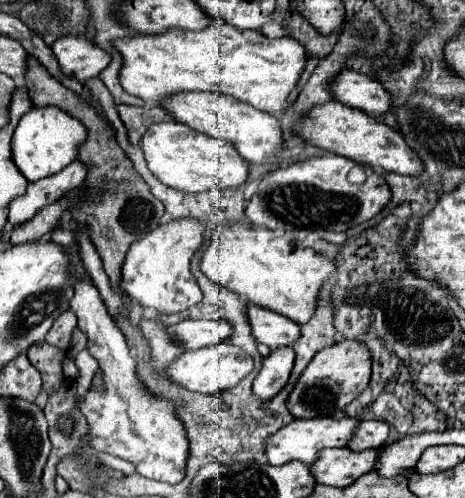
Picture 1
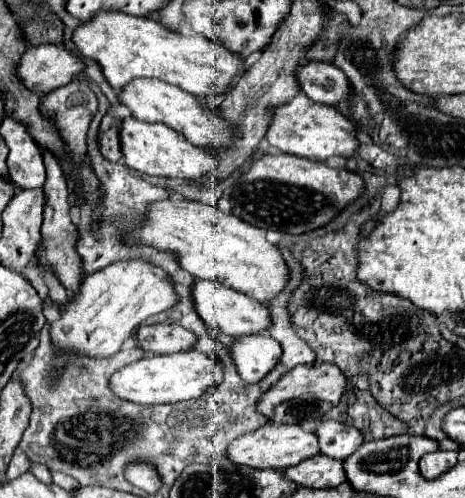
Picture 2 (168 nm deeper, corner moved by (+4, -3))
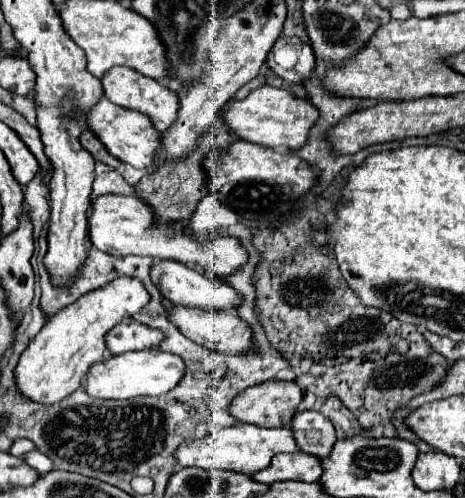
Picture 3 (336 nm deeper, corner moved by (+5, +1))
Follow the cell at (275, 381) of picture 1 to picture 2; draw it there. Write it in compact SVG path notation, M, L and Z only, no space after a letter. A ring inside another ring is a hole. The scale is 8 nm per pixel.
M260 331L260 335L238 335L234 343L228 345L228 351L236 363L238 375L246 383L258 383L266 377L282 355L280 343L274 341L268 331Z

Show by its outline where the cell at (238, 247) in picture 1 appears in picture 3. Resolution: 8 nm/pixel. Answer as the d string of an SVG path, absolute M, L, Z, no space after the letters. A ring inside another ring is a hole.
M103 195L93 203L93 213L89 219L89 237L91 243L109 255L143 255L155 261L173 259L187 267L201 269L203 273L215 275L219 279L227 279L237 269L241 269L249 261L247 249L243 249L239 237L215 233L213 241L201 241L191 229L181 227L177 221L159 223L155 209L145 203L141 197L131 195Z

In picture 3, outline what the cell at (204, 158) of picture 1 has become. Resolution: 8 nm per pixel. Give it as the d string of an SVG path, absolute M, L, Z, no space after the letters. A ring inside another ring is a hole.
M101 99L97 103L97 107L93 107L93 111L87 115L87 119L89 119L89 123L87 123L89 129L97 133L97 137L103 141L103 145L107 147L107 151L113 157L117 157L123 163L137 167L137 169L149 169L155 165L163 135L147 115L119 107L119 105L113 105L107 99Z

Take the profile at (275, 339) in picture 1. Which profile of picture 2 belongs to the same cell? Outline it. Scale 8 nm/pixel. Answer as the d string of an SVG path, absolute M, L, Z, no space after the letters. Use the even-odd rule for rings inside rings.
M194 279L192 299L194 303L198 303L198 299L210 303L218 329L230 337L260 333L270 327L270 315L264 303L256 303L256 299L240 295L222 283Z

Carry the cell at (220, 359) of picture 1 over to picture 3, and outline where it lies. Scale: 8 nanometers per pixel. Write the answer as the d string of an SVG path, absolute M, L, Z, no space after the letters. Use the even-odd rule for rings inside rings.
M145 349L133 353L115 355L111 361L101 361L91 367L85 389L91 397L99 399L133 399L141 395L165 395L185 375L185 361L179 355L171 355L161 349Z

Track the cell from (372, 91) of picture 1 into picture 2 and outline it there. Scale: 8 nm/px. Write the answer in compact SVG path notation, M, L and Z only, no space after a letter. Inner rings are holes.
M308 61L296 69L300 89L316 103L334 105L352 97L346 75L332 63Z

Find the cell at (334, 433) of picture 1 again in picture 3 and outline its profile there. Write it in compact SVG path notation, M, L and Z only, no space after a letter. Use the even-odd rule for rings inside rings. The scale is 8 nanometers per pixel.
M237 423L235 427L227 427L219 433L211 433L199 441L183 443L175 451L175 457L181 467L203 467L203 469L215 467L215 469L231 469L231 471L243 471L247 475L253 475L265 469L277 453L293 453L293 449L299 449L299 445L289 427L267 429L249 423Z

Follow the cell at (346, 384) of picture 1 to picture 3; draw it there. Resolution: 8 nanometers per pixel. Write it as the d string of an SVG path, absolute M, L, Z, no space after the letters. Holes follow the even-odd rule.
M265 381L239 393L231 415L259 427L289 427L301 399L303 389L295 381Z

